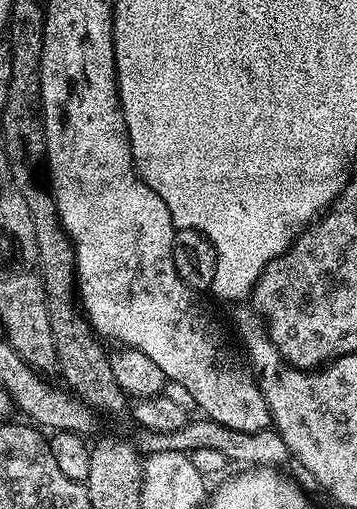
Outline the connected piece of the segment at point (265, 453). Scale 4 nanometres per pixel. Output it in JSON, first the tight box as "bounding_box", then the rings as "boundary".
{"bounding_box":[134,417,290,468],"boundary":[[[207,417],[189,418],[188,423],[182,429],[174,429],[170,433],[161,431],[139,432],[140,436],[135,436],[134,442],[138,451],[145,456],[154,453],[166,453],[167,451],[183,451],[191,453],[194,449],[218,449],[221,453],[226,453],[226,457],[236,465],[244,467],[275,467],[283,468],[284,462],[289,462],[290,456],[286,449],[286,441],[275,429],[259,431],[258,433],[241,433],[238,429],[230,429],[227,425],[218,425],[218,421]]]}

